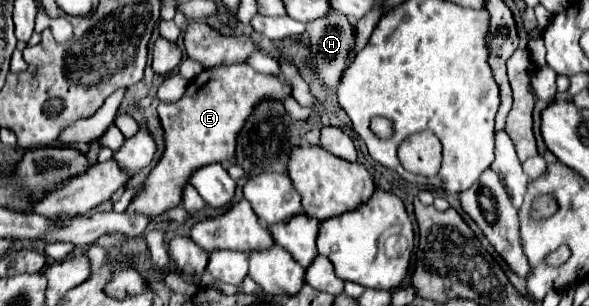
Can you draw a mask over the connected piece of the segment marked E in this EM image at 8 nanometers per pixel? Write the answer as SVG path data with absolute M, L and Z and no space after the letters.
M248 64L234 66L210 66L204 68L194 80L190 80L184 96L176 102L160 102L158 114L166 132L166 150L156 168L146 178L140 192L132 198L126 214L140 210L140 214L158 216L182 200L182 186L188 176L200 166L226 162L234 156L236 136L262 98L286 98L290 86L280 76L266 76L250 68Z

